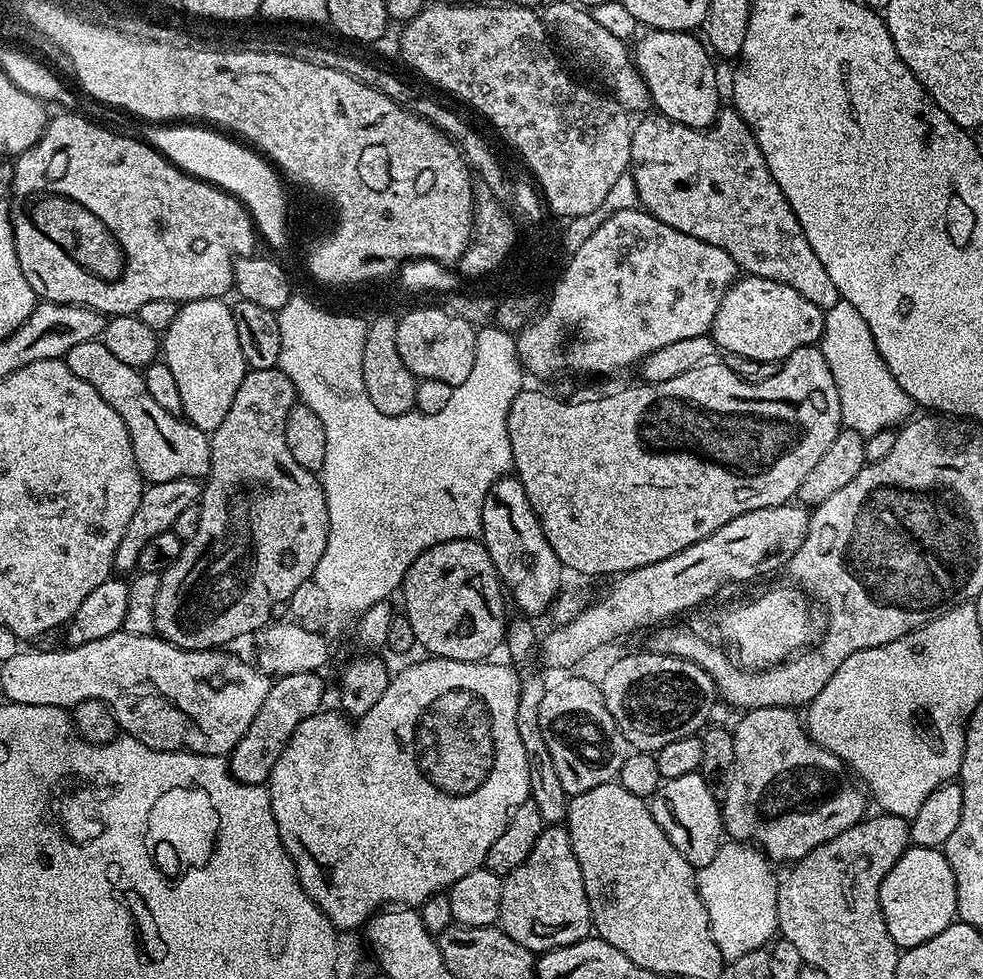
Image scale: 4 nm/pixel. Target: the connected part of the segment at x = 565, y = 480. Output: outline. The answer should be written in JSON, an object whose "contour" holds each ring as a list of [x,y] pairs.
{"contour":[[[819,347],[799,348],[790,354],[788,359],[779,365],[773,376],[751,384],[740,376],[728,372],[724,364],[709,362],[698,368],[686,370],[686,374],[678,374],[678,378],[670,378],[670,382],[661,384],[641,383],[641,388],[624,388],[613,396],[604,396],[601,400],[580,400],[577,404],[567,404],[564,400],[555,400],[544,392],[528,392],[521,390],[514,398],[508,415],[508,437],[512,447],[512,468],[526,490],[526,498],[539,518],[542,530],[546,534],[546,542],[560,559],[561,565],[580,576],[619,577],[635,568],[650,566],[654,562],[662,562],[662,558],[670,558],[670,554],[678,554],[678,550],[686,550],[686,546],[694,546],[694,542],[702,542],[714,530],[726,526],[734,518],[746,514],[750,510],[773,508],[779,504],[787,504],[793,499],[802,486],[806,474],[826,454],[830,442],[838,438],[842,431],[840,419],[840,399],[838,386],[834,382],[834,374],[830,374],[830,366],[826,366],[826,358]]]}

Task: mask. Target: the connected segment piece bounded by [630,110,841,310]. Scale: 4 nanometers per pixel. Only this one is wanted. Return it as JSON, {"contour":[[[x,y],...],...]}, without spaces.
{"contour":[[[735,110],[721,111],[715,124],[703,130],[687,128],[659,114],[651,115],[632,130],[630,175],[636,184],[636,194],[643,211],[682,234],[690,234],[690,238],[718,246],[730,254],[737,269],[747,275],[782,282],[798,290],[802,298],[810,298],[810,302],[819,308],[827,310],[834,307],[841,300],[838,286],[830,282],[826,266],[822,266],[822,262],[818,262],[818,254],[810,250],[810,242],[806,242],[806,234],[790,202],[786,202],[778,182],[774,182],[766,166],[766,158],[762,158],[762,150],[740,113]]]}

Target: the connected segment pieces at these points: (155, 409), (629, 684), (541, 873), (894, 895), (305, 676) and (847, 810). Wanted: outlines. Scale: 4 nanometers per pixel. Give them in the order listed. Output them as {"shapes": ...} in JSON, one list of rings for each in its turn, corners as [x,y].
{"shapes":[[[[103,339],[82,342],[74,346],[66,357],[66,363],[82,382],[90,382],[110,406],[122,418],[130,434],[136,465],[141,477],[148,484],[174,482],[174,478],[190,478],[203,481],[212,471],[212,442],[209,433],[198,430],[198,426],[188,423],[177,413],[162,410],[150,390],[146,390],[144,373],[134,366],[126,366],[115,354],[106,350]]],[[[651,650],[632,652],[629,656],[614,661],[605,670],[604,680],[599,681],[599,686],[604,695],[606,710],[610,710],[629,749],[653,754],[669,742],[678,742],[678,738],[697,735],[709,723],[710,706],[718,700],[716,684],[696,664]]],[[[545,827],[538,842],[534,842],[534,850],[530,850],[526,862],[503,877],[503,882],[499,927],[533,954],[570,946],[593,935],[586,886],[582,886],[582,872],[578,870],[567,827]]],[[[909,847],[882,882],[880,909],[890,938],[901,950],[918,946],[950,927],[957,919],[956,879],[943,851]]],[[[288,670],[272,680],[272,689],[266,696],[266,702],[262,704],[262,710],[254,714],[254,722],[250,722],[230,753],[230,771],[235,780],[243,784],[264,784],[267,781],[274,762],[278,762],[294,730],[298,730],[298,726],[306,718],[321,711],[324,680],[320,675],[316,670]]],[[[753,708],[736,720],[734,727],[731,729],[731,733],[733,742],[732,771],[729,772],[726,777],[728,789],[725,790],[724,796],[722,792],[722,828],[727,835],[728,832],[732,835],[729,837],[731,837],[733,841],[743,842],[749,846],[762,847],[765,855],[771,861],[788,860],[787,862],[795,862],[803,858],[806,854],[810,854],[810,850],[814,850],[818,846],[830,842],[838,834],[850,830],[855,824],[859,824],[861,820],[865,819],[865,793],[862,791],[861,785],[853,782],[851,779],[849,779],[850,781],[844,780],[844,765],[832,752],[826,752],[823,747],[817,747],[816,743],[814,743],[808,735],[805,721],[802,719],[801,713],[797,711],[797,709]]]]}

